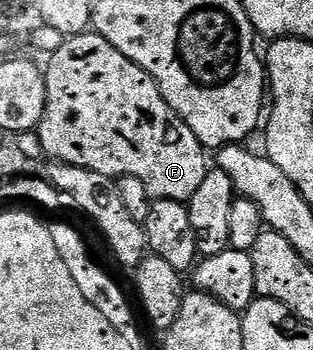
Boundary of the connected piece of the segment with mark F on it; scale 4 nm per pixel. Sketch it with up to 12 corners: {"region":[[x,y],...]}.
{"region":[[94,31],[46,58],[51,161],[190,201],[208,150]]}

